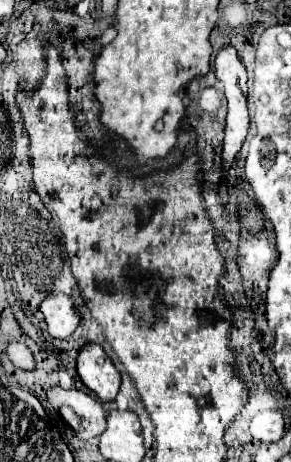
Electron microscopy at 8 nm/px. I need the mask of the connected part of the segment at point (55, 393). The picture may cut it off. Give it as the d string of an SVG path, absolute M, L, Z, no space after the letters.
M61 386L47 390L47 398L77 438L91 440L105 430L105 410L97 398Z

